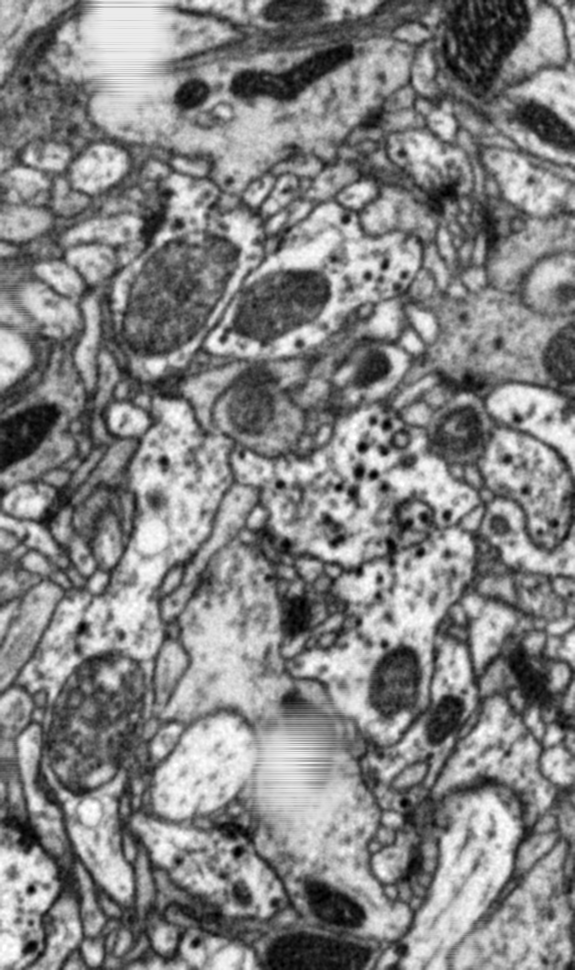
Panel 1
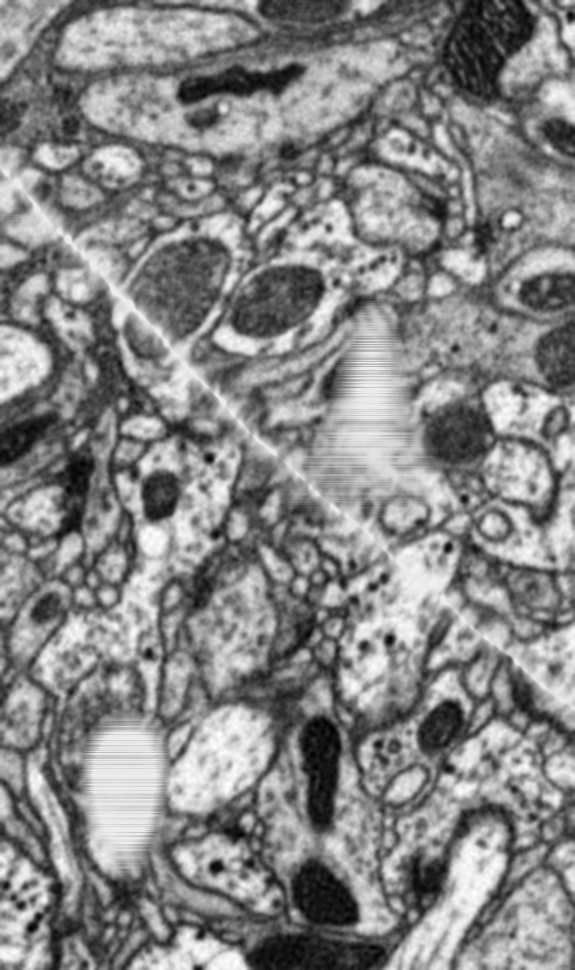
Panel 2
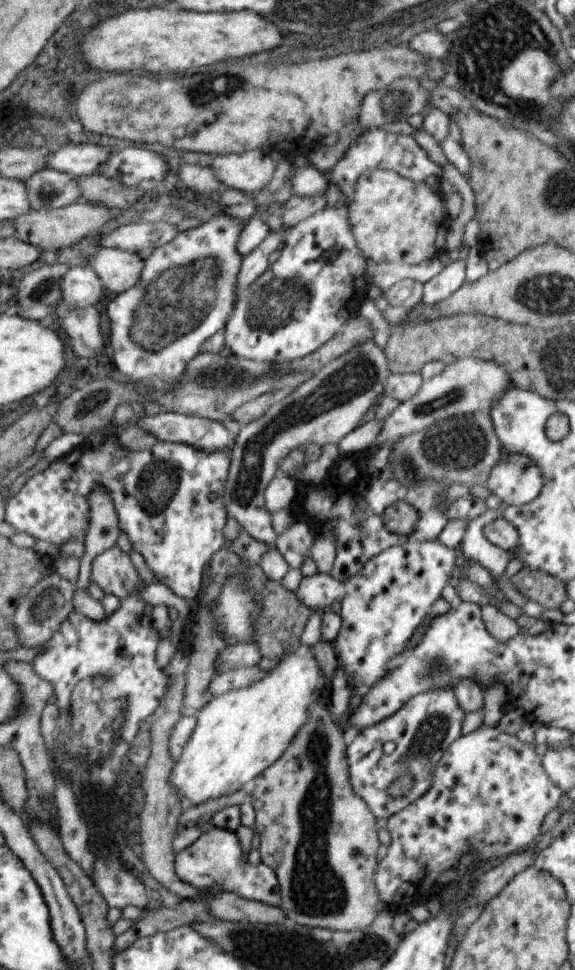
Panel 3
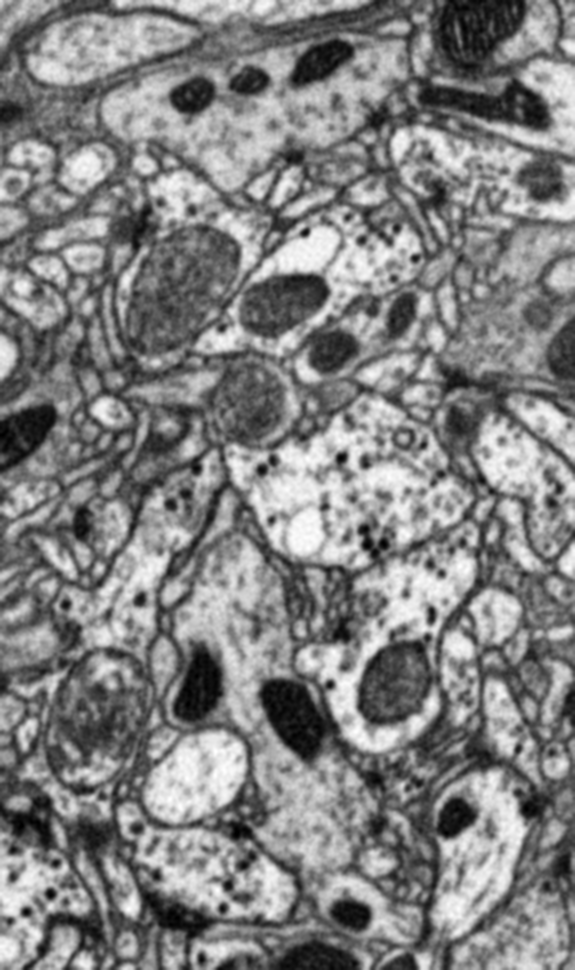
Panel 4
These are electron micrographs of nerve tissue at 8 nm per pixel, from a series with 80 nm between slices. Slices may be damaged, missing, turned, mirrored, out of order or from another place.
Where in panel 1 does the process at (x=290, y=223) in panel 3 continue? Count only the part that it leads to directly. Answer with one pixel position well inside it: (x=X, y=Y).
(x=333, y=179)

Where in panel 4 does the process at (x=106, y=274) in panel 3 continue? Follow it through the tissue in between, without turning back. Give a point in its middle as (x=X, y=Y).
(x=83, y=258)

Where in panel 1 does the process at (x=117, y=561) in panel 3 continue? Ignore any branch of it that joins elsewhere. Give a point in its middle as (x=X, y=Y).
(x=107, y=549)

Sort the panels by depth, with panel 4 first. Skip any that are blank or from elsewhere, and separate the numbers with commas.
4, 1, 2, 3

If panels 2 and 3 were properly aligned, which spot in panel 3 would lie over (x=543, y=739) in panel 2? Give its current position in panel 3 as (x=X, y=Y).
(x=540, y=736)

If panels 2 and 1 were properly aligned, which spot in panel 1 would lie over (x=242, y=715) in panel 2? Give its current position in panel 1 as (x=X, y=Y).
(x=239, y=712)

